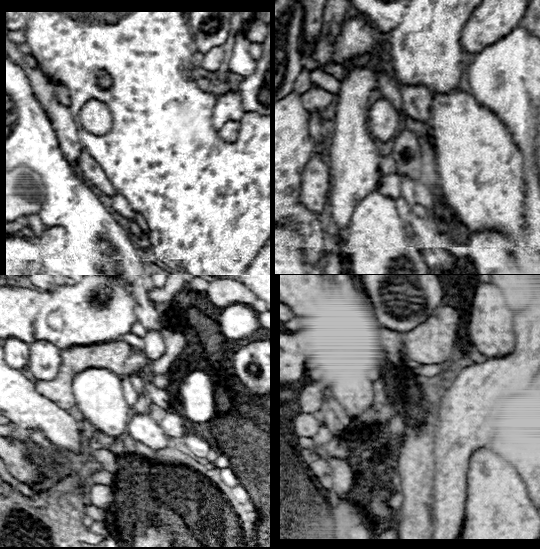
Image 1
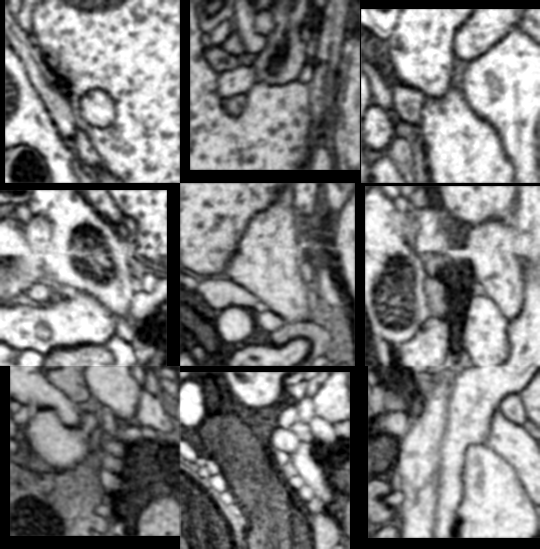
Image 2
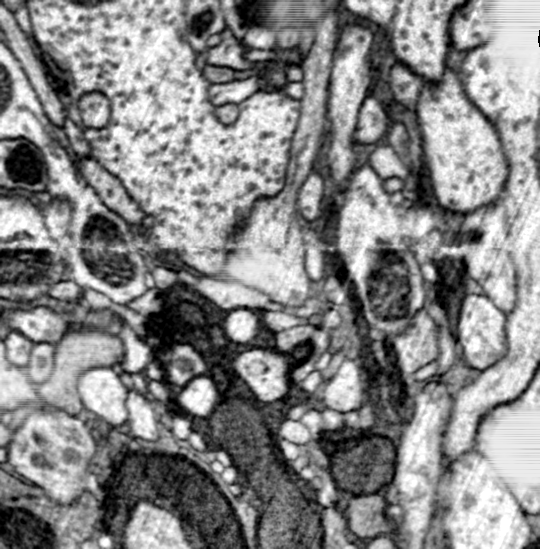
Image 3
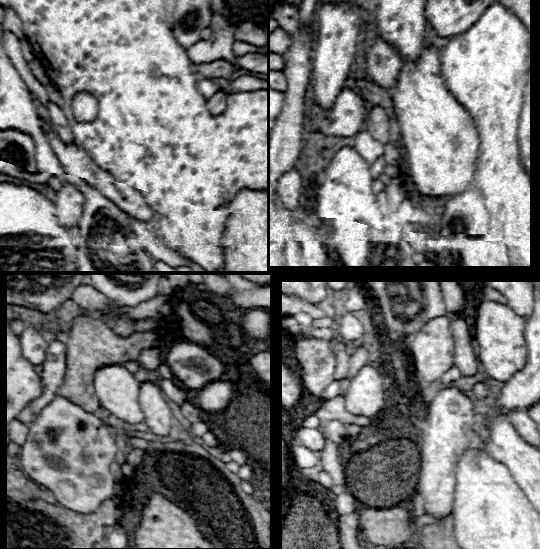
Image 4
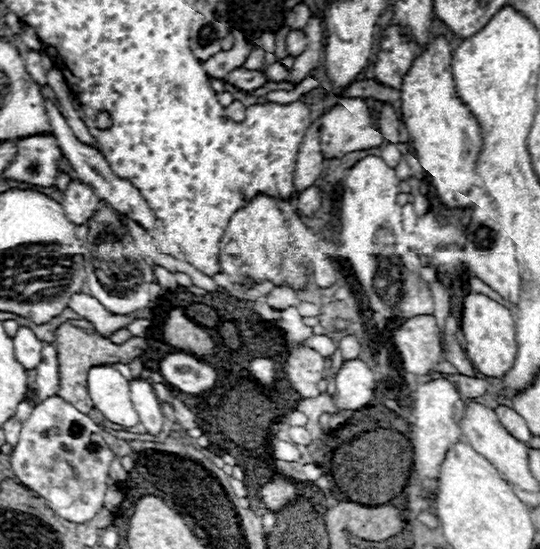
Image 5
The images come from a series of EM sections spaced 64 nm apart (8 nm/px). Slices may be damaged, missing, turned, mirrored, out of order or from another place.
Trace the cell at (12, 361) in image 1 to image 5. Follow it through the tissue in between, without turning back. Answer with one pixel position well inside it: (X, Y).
(27, 349)

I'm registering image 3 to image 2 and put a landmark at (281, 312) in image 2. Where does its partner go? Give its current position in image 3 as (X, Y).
(286, 313)

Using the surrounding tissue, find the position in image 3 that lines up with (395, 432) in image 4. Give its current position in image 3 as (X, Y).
(376, 423)

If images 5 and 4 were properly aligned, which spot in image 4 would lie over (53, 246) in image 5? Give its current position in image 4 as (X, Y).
(50, 238)

